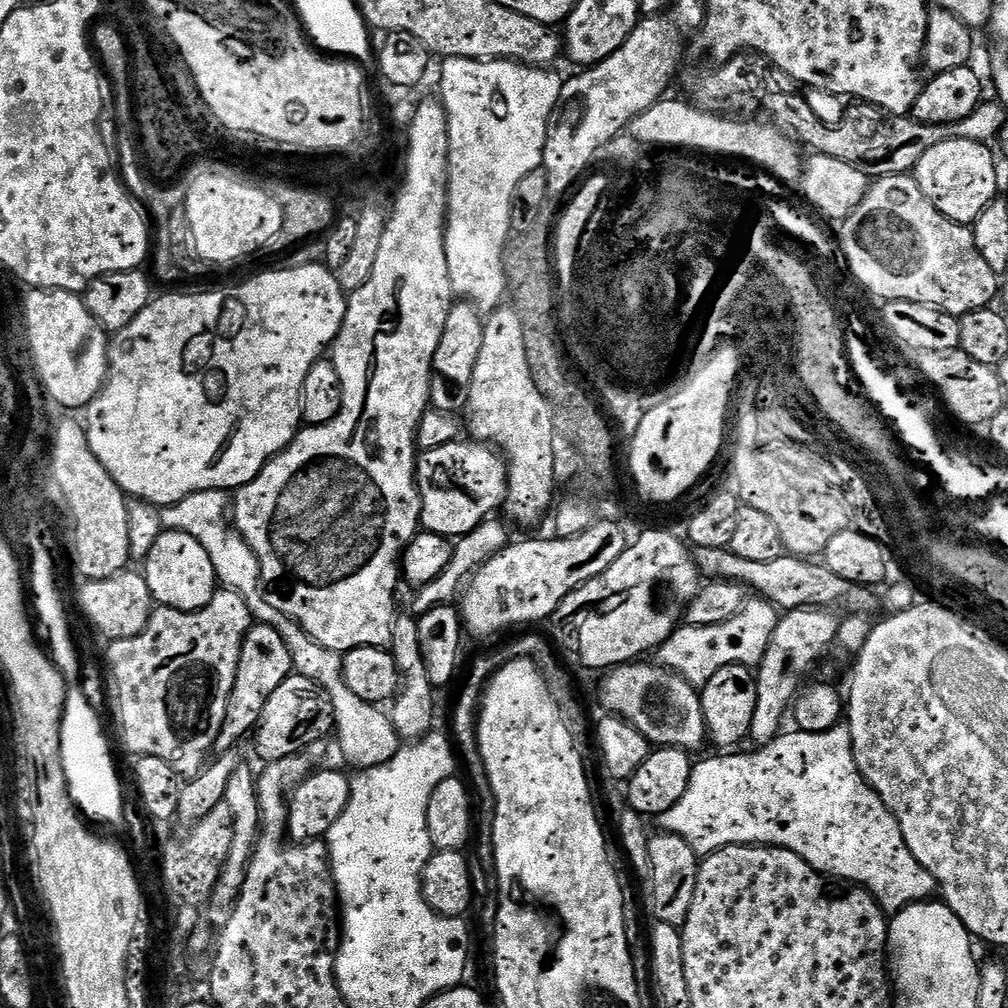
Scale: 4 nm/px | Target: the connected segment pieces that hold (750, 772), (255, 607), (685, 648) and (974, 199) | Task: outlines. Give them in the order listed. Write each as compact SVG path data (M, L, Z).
M837 726L826 730L822 734L810 734L799 730L791 731L785 731L777 736L775 740L771 740L770 743L752 750L756 752L744 752L741 756L732 756L736 754L716 754L720 756L712 756L709 760L697 759L692 766L690 786L687 787L686 793L684 793L682 798L658 818L658 824L661 824L659 827L663 831L673 833L686 841L696 851L697 857L700 858L735 844L755 844L770 848L785 848L794 854L798 854L798 858L806 861L820 875L865 888L880 903L885 913L888 914L901 912L903 908L911 904L931 901L938 892L936 879L930 874L930 870L926 870L920 865L918 858L914 858L914 854L910 854L910 850L906 846L906 838L902 838L902 830L898 826L894 814L884 805L880 795L872 789L872 785L864 779L864 775L858 770L856 759L854 758L854 750L852 749L850 730L847 726Z
M202 490L190 494L190 498L182 498L182 502L165 504L160 508L160 521L164 529L169 532L181 532L182 534L190 534L190 538L198 538L202 550L206 550L206 554L210 554L210 562L214 562L217 581L223 587L232 588L238 594L242 594L242 598L246 598L246 602L250 606L253 617L259 623L269 624L274 630L278 630L278 634L282 634L282 642L286 642L286 646L290 649L290 658L295 675L305 676L318 682L318 686L322 686L322 690L326 690L326 694L330 694L330 702L334 706L334 714L336 715L334 736L340 739L340 752L344 755L345 762L353 764L353 769L356 770L382 766L382 762L390 762L390 758L394 758L394 754L398 754L398 750L402 747L402 741L399 734L394 730L389 713L383 707L358 698L358 694L354 694L354 690L350 690L350 686L346 686L344 657L341 653L314 642L314 638L310 638L302 630L302 626L296 623L291 616L283 616L278 610L274 610L274 606L270 606L270 602L264 600L264 590L260 583L260 563L254 550L250 550L250 546L240 537L240 533L236 531L233 521L230 519L229 493L224 490Z
M759 598L749 599L740 612L734 614L734 618L730 618L718 626L706 626L705 628L681 626L677 628L675 634L660 645L658 663L661 668L670 668L677 672L679 676L686 678L694 686L703 686L707 680L714 678L714 674L718 674L718 670L722 670L722 666L734 666L735 664L758 666L770 646L770 638L774 638L774 630L780 622L780 617L781 613L775 604Z
M969 140L938 142L938 146L922 154L914 169L922 194L926 194L936 209L956 224L975 224L978 214L982 214L982 210L986 210L986 206L990 206L990 202L998 196L996 160L992 157L992 150L989 145Z

